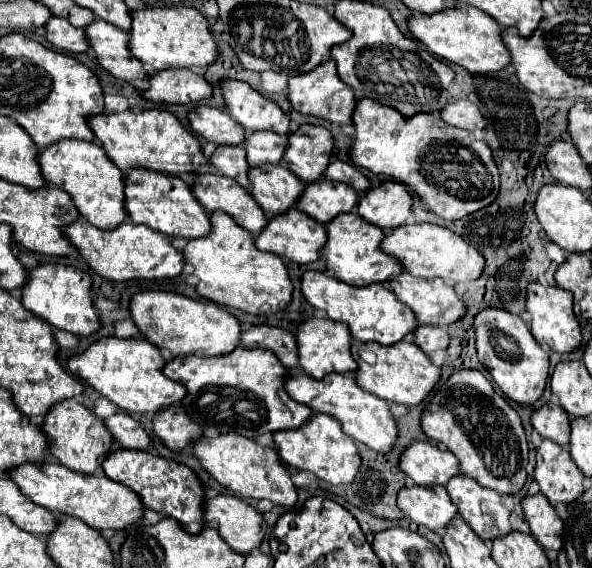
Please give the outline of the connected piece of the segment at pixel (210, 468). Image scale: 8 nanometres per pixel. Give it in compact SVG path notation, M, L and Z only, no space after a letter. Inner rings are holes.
M227 432L215 438L201 436L199 440L193 442L193 454L211 478L215 478L221 486L243 498L255 498L255 500L267 498L281 506L295 506L297 502L297 488L293 486L289 472L285 470L275 448L259 446L251 438Z

